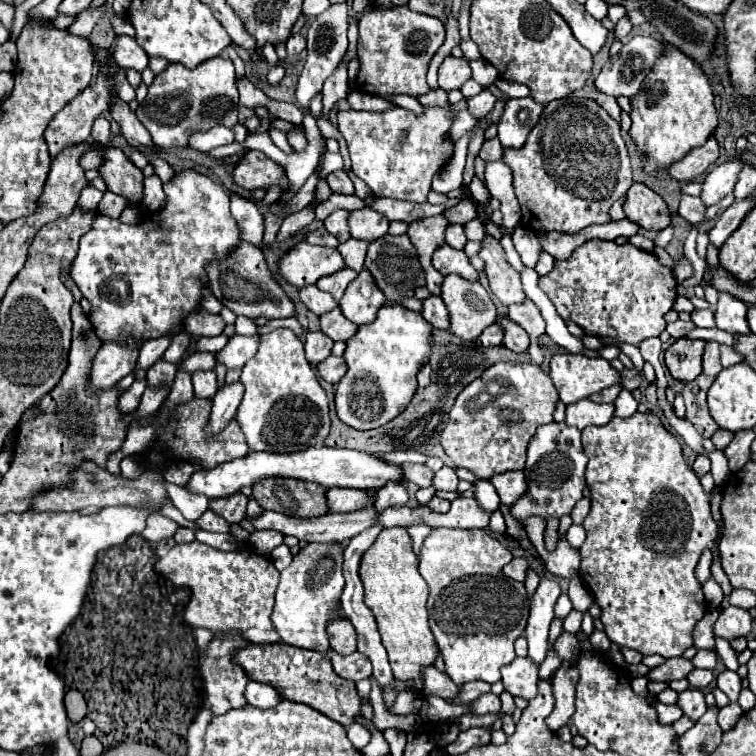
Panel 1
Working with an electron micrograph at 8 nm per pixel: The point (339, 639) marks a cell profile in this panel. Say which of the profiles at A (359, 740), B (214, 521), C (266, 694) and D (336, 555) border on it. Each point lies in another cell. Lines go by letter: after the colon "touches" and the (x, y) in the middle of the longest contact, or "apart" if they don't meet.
A: apart
B: apart
C: apart
D: touches (327, 627)

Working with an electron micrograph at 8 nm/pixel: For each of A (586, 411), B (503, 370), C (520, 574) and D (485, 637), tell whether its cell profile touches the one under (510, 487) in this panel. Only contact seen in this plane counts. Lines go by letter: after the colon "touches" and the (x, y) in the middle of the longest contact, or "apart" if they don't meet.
A: apart
B: touches (506, 471)
C: apart
D: apart

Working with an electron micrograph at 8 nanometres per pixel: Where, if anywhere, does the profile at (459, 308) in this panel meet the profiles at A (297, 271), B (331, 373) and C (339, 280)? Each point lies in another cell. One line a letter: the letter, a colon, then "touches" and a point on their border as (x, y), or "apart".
A: apart
B: apart
C: apart

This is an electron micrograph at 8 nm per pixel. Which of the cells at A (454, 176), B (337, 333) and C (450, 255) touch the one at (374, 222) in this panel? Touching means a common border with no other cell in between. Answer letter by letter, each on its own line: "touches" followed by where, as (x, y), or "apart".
A: apart
B: apart
C: apart

